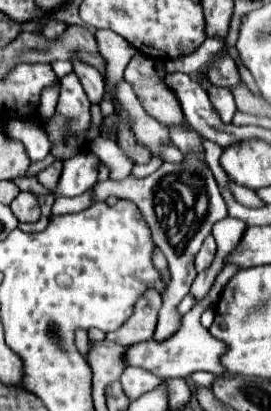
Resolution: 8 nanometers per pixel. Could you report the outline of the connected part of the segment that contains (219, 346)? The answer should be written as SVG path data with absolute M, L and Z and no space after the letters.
M231 263L231 265L225 265L225 267L221 269L221 273L217 275L217 279L215 279L215 283L213 283L213 287L211 287L211 293L207 293L201 301L195 303L195 307L193 307L187 315L183 315L183 325L179 327L179 333L175 333L175 337L169 337L167 341L161 341L161 343L157 343L157 341L151 339L151 341L147 341L147 343L143 343L143 345L133 345L133 347L129 347L129 349L127 349L127 361L129 361L129 365L143 367L143 369L147 369L147 371L151 371L151 373L155 373L155 375L159 375L159 377L165 377L165 379L169 379L169 377L187 377L187 375L191 375L191 373L195 373L195 371L209 371L209 373L213 373L213 375L225 375L227 371L225 371L225 367L221 365L221 357L223 357L225 351L227 351L227 343L215 339L215 337L209 333L209 329L205 329L205 327L201 325L199 319L201 319L201 313L203 313L211 303L215 303L215 301L219 299L223 287L229 283L229 279L231 279L235 273L239 273L239 267L233 265L233 263Z

